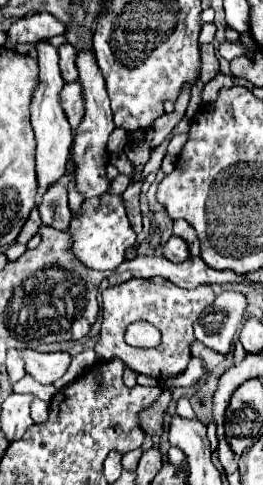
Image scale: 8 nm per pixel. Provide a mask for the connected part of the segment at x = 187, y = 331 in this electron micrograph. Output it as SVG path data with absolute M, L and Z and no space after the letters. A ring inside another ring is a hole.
M151 277L151 279L129 279L127 283L115 285L111 289L103 291L103 323L99 341L95 343L95 353L99 361L109 361L113 357L119 357L131 371L143 373L153 379L169 379L179 373L183 373L191 361L191 343L195 341L193 335L193 323L197 321L199 313L207 309L215 299L215 293L209 285L199 285L195 289L179 289L171 281L163 277ZM135 321L147 321L153 323L163 339L153 349L137 349L129 347L123 339L127 325Z

